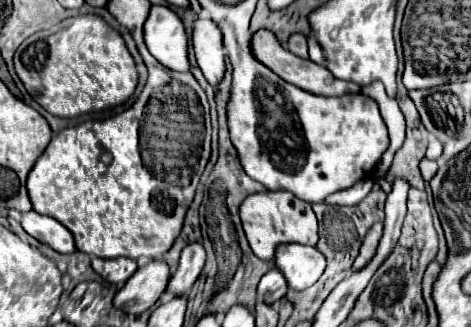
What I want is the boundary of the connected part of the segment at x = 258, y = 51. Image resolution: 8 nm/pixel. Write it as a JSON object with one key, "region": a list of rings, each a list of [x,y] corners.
{"region":[[[258,29],[254,35],[252,35],[252,55],[262,63],[266,65],[268,69],[272,69],[278,77],[282,77],[284,81],[308,91],[308,93],[314,93],[314,95],[324,95],[324,97],[332,97],[332,95],[344,95],[344,93],[360,93],[360,85],[356,83],[350,83],[350,81],[340,81],[340,79],[334,79],[334,75],[330,75],[330,71],[324,67],[324,65],[316,65],[312,63],[310,59],[302,59],[294,53],[290,53],[288,49],[284,49],[276,35],[266,31],[266,29]]]}

